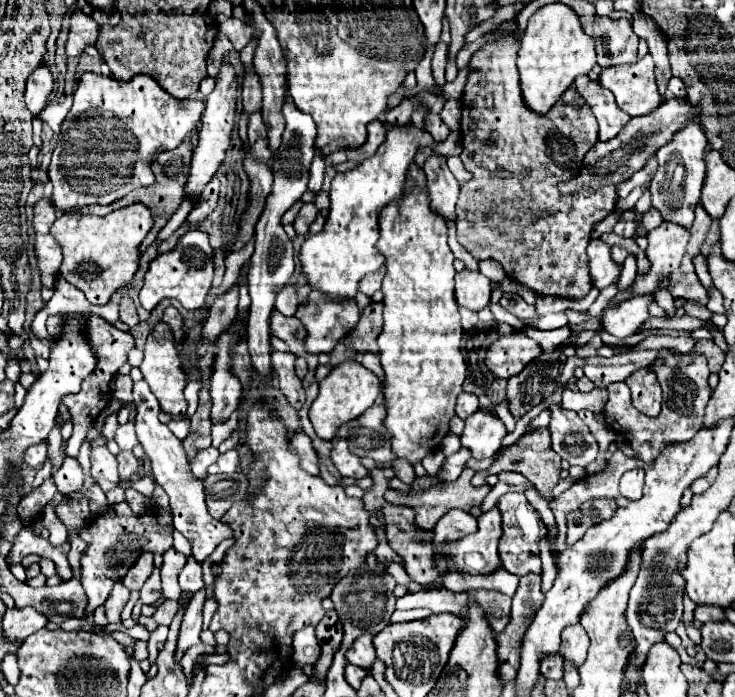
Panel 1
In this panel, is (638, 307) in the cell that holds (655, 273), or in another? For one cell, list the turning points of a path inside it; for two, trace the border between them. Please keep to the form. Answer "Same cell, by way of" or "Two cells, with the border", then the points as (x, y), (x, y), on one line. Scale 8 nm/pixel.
Two cells, with the border (609, 306), (616, 306), (618, 303), (624, 302), (626, 299), (634, 298), (635, 296), (651, 294)

